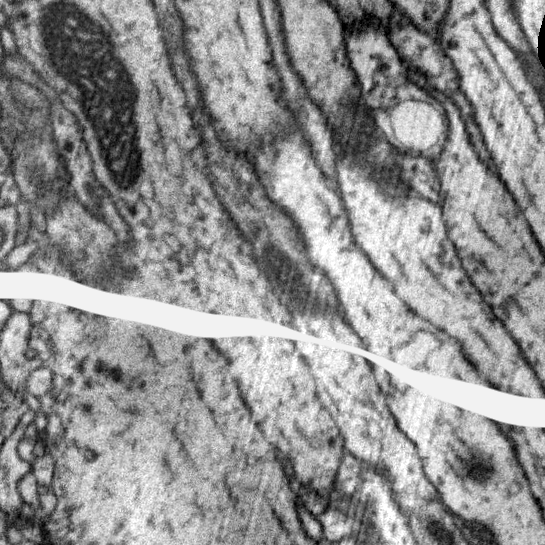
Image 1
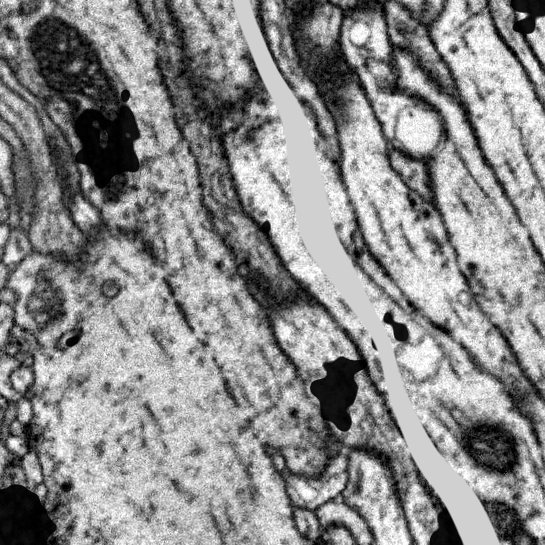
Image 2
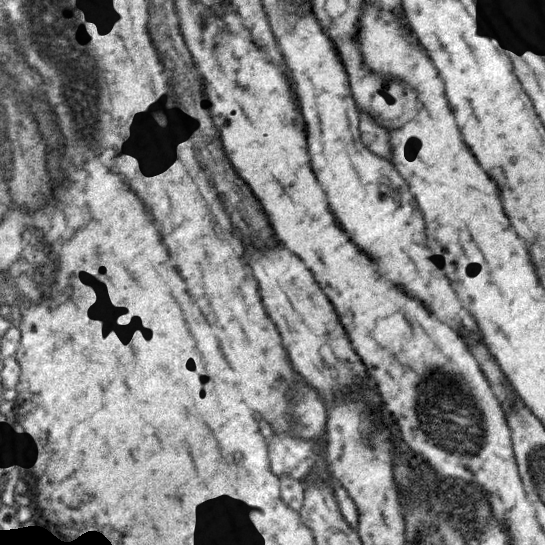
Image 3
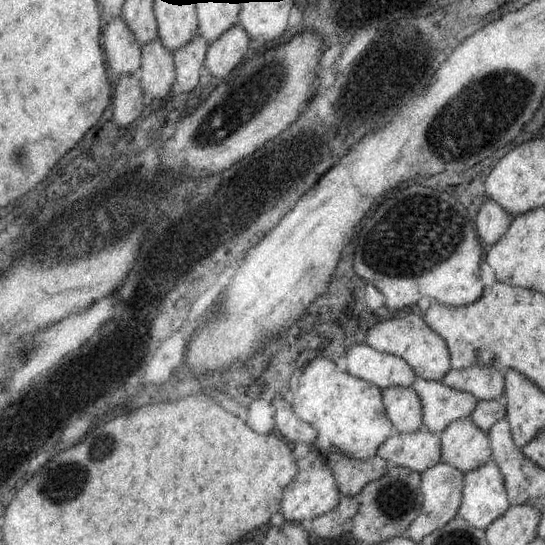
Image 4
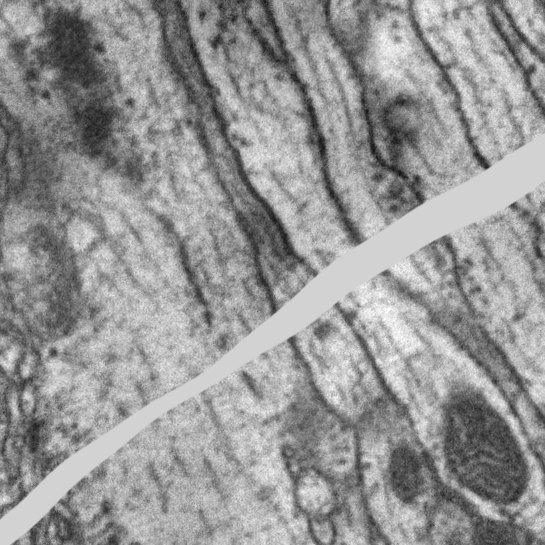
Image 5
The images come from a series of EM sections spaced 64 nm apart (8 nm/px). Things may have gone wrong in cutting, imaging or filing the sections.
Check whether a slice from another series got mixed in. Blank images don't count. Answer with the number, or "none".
4

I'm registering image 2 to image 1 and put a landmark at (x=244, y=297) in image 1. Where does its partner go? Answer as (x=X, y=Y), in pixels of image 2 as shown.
(x=224, y=313)

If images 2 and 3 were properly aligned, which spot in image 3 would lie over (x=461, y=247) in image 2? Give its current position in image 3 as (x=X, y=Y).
(x=433, y=221)

